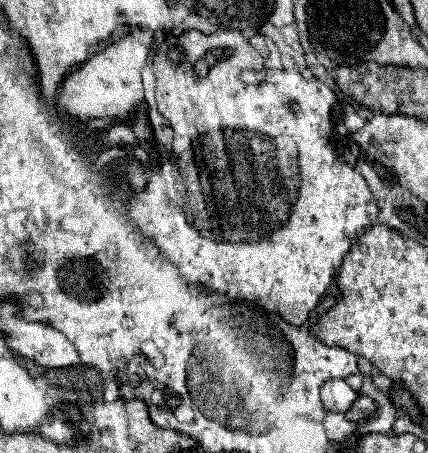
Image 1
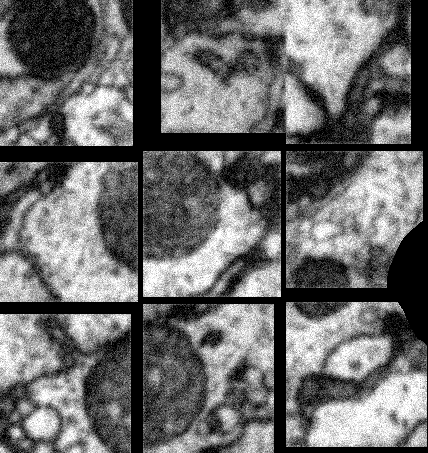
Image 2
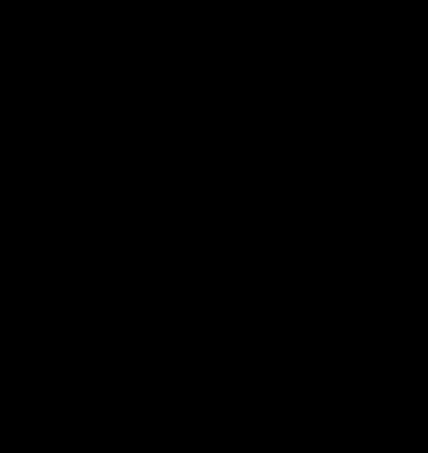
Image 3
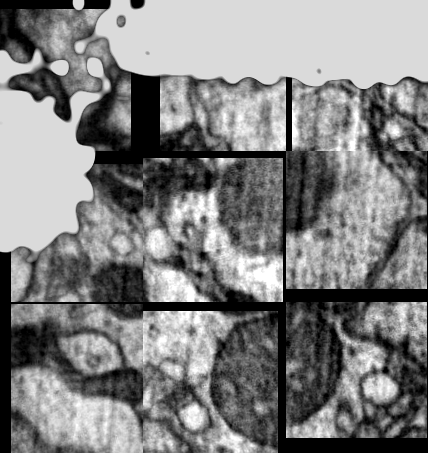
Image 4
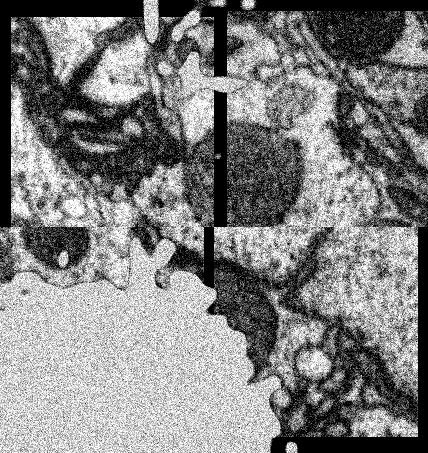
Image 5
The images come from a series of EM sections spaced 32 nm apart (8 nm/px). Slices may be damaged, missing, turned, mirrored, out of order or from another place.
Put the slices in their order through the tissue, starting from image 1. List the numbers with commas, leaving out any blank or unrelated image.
1, 2, 5, 4

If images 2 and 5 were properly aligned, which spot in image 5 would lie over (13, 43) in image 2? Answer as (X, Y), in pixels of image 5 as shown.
(396, 30)

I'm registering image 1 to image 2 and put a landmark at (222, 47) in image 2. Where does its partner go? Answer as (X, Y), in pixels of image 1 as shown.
(202, 42)

